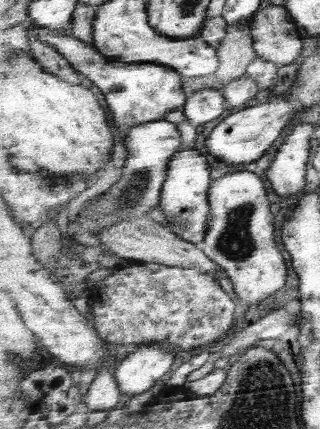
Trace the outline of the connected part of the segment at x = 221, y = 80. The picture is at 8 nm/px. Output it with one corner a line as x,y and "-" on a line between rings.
228,24
224,42
218,48
221,66
211,75
183,79
183,88
187,97
195,96
195,92
205,87
221,90
227,84
247,75
250,64
258,58
250,25

